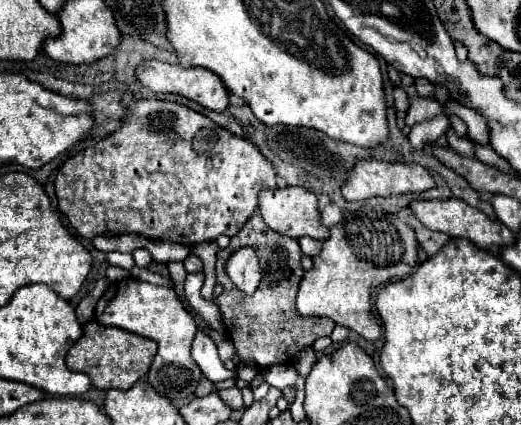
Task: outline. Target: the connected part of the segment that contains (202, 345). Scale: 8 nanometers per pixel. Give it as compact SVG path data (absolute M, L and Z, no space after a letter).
M196 333L194 343L192 343L192 359L198 363L202 373L214 383L226 381L226 379L236 379L236 375L232 371L228 371L224 367L224 363L220 361L216 345L206 333Z

